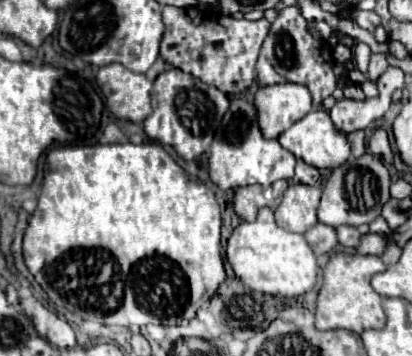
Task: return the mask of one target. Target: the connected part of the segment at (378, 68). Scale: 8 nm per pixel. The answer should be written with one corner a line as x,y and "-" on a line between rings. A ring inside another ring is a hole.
372,54
370,56
370,68
368,68
368,80
372,80
372,82
376,82
376,78
388,68
390,64
388,64
388,56
386,54

